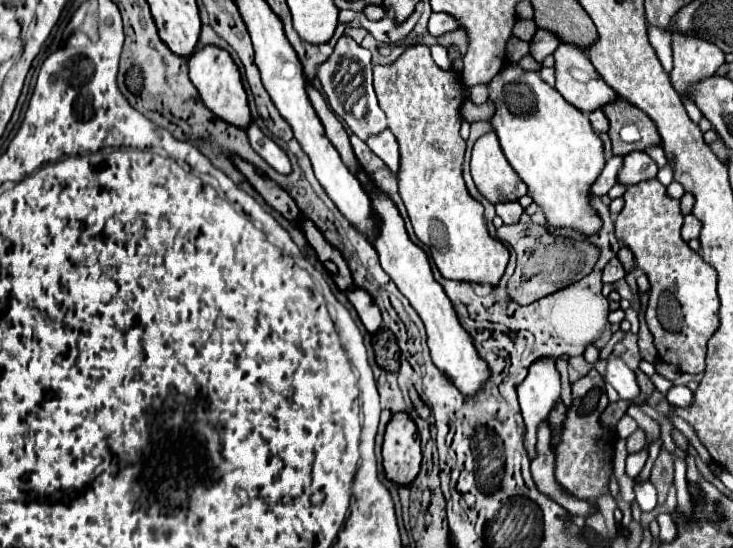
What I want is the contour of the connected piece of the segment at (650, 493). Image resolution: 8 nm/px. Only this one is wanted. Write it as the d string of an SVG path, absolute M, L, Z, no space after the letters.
M647 481L641 485L635 485L635 501L639 503L641 511L653 511L657 507L657 491L655 487Z

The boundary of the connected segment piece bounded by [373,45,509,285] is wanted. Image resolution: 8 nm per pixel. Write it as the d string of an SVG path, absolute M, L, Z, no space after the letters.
M413 45L413 47L407 47L405 53L397 57L393 63L377 65L373 69L373 83L375 83L379 105L387 115L387 127L393 131L401 147L401 167L397 173L399 195L407 207L415 235L419 237L419 241L431 247L431 257L445 279L497 285L507 267L509 251L501 241L489 235L483 219L483 205L469 195L461 175L465 139L459 135L459 129L461 129L459 111L467 99L461 73L453 69L447 69L447 71L441 69L431 59L427 45Z

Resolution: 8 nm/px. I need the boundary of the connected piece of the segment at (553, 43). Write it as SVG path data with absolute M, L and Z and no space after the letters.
M537 31L533 35L531 41L531 55L535 57L535 61L543 61L547 55L551 55L557 47L561 45L561 39L557 39L557 35L551 35L551 31Z

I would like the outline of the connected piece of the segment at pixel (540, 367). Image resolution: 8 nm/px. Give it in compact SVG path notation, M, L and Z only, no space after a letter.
M537 359L537 363L529 367L529 375L525 377L525 381L517 387L521 413L527 427L525 447L529 451L529 457L535 457L537 425L549 417L549 411L561 395L559 379L561 377L555 367L555 359Z

